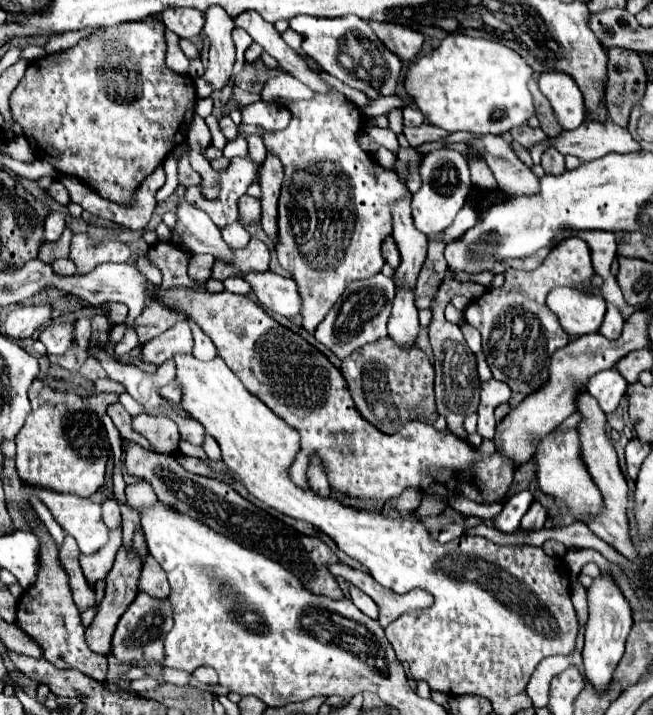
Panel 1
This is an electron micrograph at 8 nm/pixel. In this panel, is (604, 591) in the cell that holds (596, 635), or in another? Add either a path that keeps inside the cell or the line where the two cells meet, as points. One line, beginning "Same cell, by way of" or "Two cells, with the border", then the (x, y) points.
Same cell, by way of (598, 612)

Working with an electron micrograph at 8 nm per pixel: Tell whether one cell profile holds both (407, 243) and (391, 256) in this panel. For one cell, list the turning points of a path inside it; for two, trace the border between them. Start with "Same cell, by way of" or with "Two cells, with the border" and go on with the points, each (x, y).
Two cells, with the border (392, 236), (394, 238), (394, 241), (396, 242), (396, 245), (398, 246), (398, 251), (400, 252), (400, 262), (398, 268), (395, 270)

